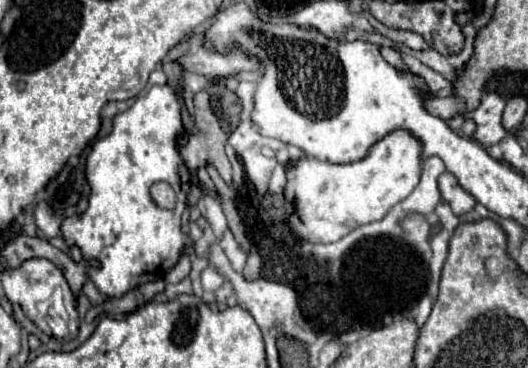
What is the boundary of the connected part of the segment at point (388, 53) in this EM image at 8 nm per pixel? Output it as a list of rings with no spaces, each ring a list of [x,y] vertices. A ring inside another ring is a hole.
[[[381,48],[381,56],[393,66],[393,68],[397,68],[397,70],[403,70],[403,72],[407,72],[409,68],[407,68],[407,64],[403,62],[403,58],[401,58],[401,54],[397,52],[397,50],[393,50],[393,48]]]

